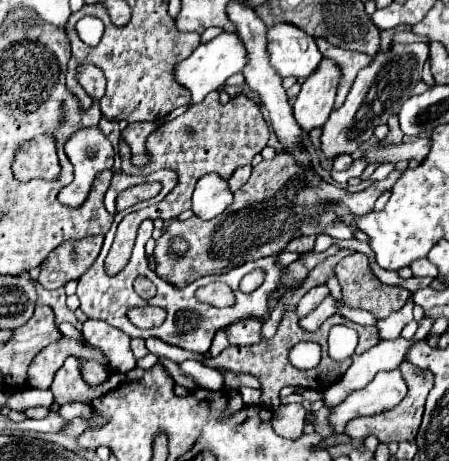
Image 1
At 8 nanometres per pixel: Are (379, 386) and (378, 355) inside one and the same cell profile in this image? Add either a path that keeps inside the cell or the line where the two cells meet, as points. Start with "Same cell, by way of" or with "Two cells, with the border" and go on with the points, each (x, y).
Two cells, with the border (330, 409), (342, 404), (351, 392), (365, 388), (379, 372), (398, 369)

